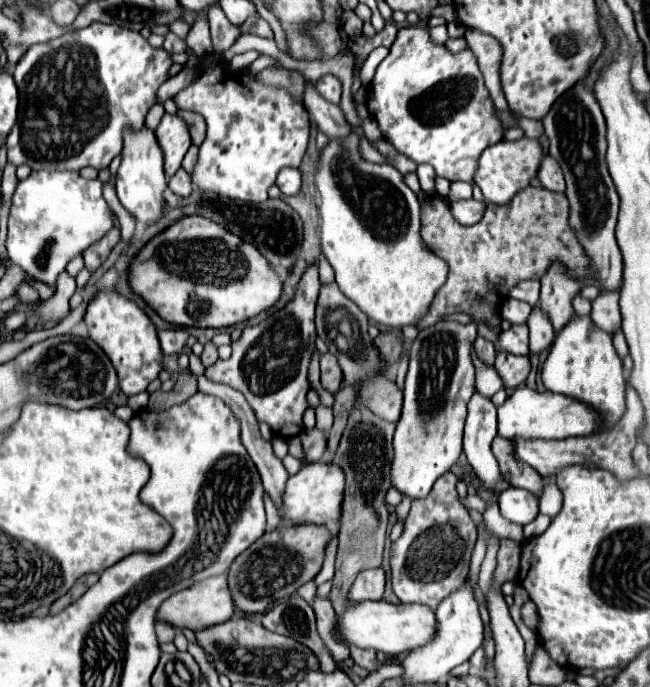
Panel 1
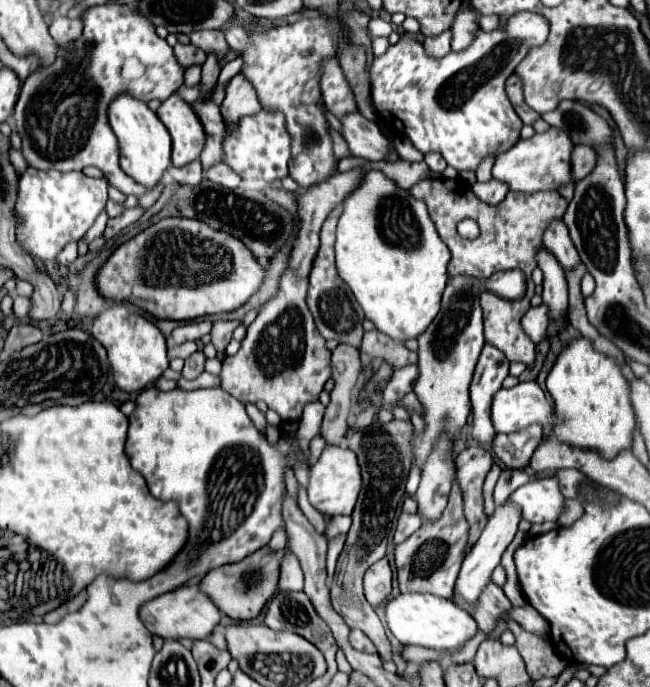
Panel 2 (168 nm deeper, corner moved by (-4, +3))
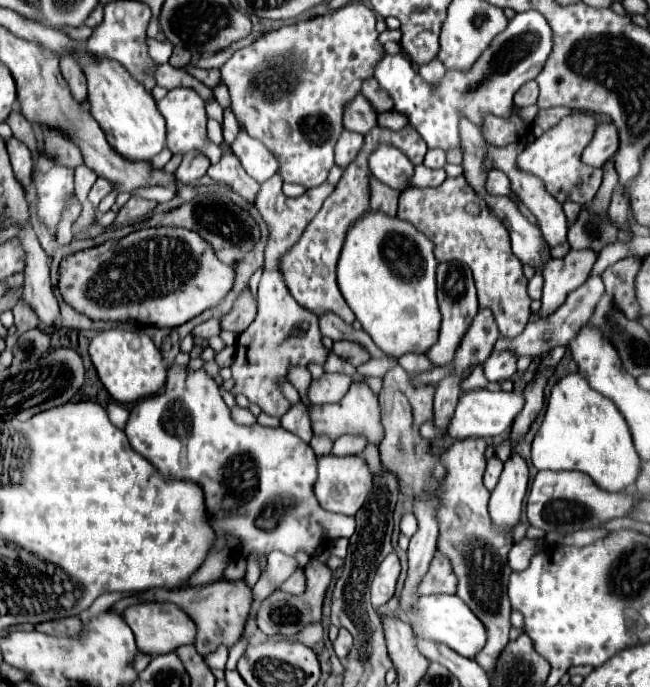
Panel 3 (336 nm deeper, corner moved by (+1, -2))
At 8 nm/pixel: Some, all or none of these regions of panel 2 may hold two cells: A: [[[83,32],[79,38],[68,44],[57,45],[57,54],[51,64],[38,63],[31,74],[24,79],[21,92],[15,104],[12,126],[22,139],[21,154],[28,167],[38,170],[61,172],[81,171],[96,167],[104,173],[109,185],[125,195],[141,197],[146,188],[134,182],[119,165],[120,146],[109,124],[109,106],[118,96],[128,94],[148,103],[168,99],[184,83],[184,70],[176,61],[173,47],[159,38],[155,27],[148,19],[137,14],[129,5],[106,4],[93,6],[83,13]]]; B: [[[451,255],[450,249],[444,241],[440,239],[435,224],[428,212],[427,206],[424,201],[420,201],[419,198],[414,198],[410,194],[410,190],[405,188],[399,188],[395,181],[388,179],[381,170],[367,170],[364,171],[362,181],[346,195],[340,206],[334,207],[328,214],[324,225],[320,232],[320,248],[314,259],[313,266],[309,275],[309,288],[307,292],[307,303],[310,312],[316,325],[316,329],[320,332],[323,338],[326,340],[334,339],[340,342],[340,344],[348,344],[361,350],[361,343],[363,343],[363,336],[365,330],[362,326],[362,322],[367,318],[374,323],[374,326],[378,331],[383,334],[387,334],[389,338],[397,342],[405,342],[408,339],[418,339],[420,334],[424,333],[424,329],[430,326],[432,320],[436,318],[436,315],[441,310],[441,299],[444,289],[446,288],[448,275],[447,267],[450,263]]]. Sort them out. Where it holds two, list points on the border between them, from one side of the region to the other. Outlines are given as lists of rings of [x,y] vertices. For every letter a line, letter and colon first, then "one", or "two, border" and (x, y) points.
A: one
B: two, border (340, 206), (341, 211), (334, 232), (334, 263), (338, 277), (348, 287), (366, 317)

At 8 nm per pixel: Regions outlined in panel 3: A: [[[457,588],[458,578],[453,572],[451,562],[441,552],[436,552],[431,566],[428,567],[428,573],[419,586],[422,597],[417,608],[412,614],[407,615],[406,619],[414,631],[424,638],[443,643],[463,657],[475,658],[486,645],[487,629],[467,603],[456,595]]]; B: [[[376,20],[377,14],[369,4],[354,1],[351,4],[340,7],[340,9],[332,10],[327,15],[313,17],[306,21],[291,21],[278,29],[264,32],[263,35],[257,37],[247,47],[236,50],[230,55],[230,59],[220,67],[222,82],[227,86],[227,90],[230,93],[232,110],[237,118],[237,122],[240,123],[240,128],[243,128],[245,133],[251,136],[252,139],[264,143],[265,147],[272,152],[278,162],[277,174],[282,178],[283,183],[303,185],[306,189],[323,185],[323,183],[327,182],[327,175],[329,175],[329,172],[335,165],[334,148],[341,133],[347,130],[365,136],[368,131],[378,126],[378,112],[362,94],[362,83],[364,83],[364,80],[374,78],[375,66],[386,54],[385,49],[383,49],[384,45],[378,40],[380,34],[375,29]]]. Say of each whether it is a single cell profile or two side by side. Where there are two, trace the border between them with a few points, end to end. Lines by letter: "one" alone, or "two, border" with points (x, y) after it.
A: two, border (455, 595), (433, 593), (422, 596)
B: two, border (361, 94), (355, 96), (343, 108), (342, 124), (344, 129)

